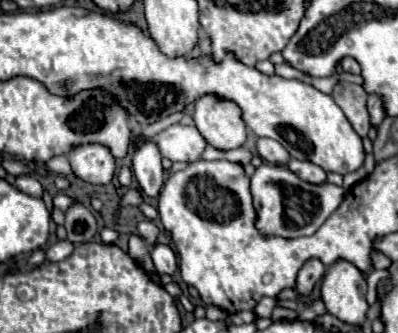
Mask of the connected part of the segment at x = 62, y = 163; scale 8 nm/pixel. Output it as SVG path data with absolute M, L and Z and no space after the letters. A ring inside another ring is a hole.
M65 155L53 157L46 162L46 165L58 175L68 176L72 173L70 163Z

